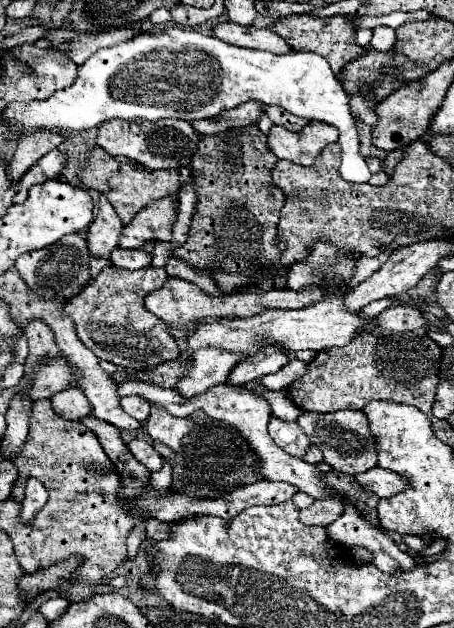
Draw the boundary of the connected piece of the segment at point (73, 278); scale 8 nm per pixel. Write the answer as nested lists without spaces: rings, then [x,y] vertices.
[[[70,234],[70,236],[64,236],[46,248],[22,254],[22,258],[18,258],[18,262],[16,262],[16,268],[22,274],[24,282],[38,296],[70,298],[88,280],[88,260],[90,260],[90,252],[86,246],[86,238],[82,234]]]

